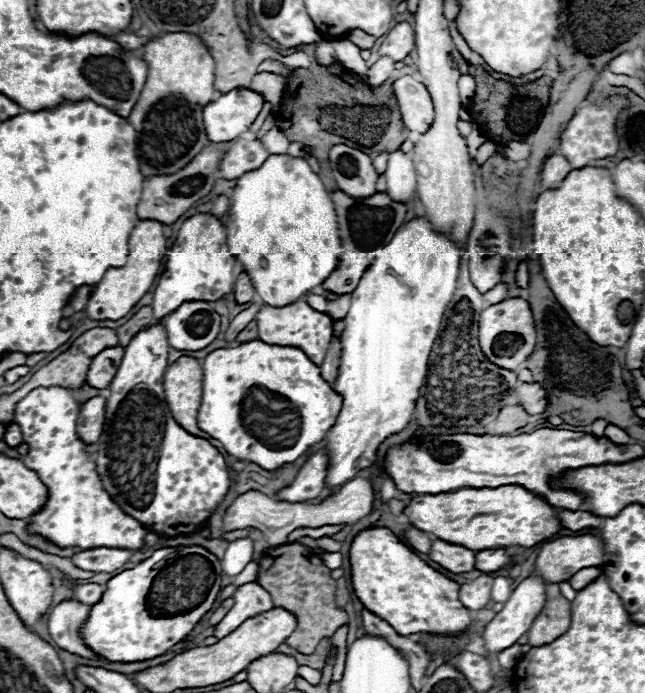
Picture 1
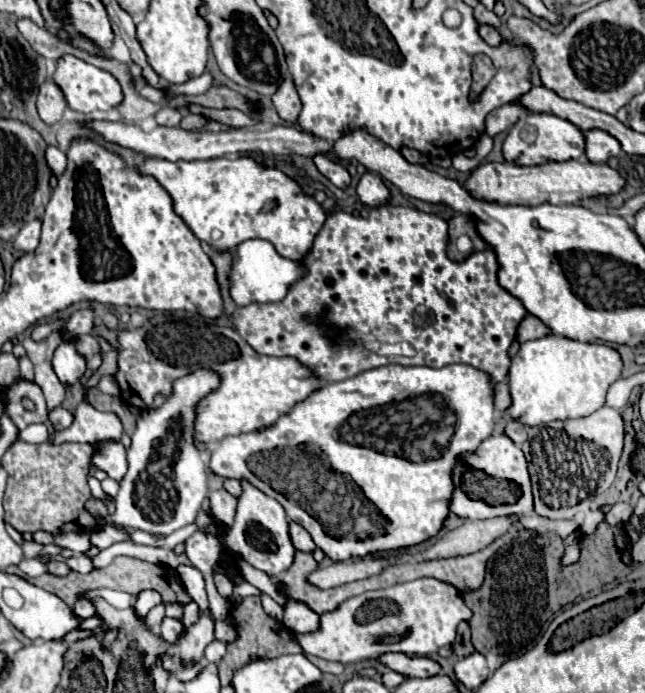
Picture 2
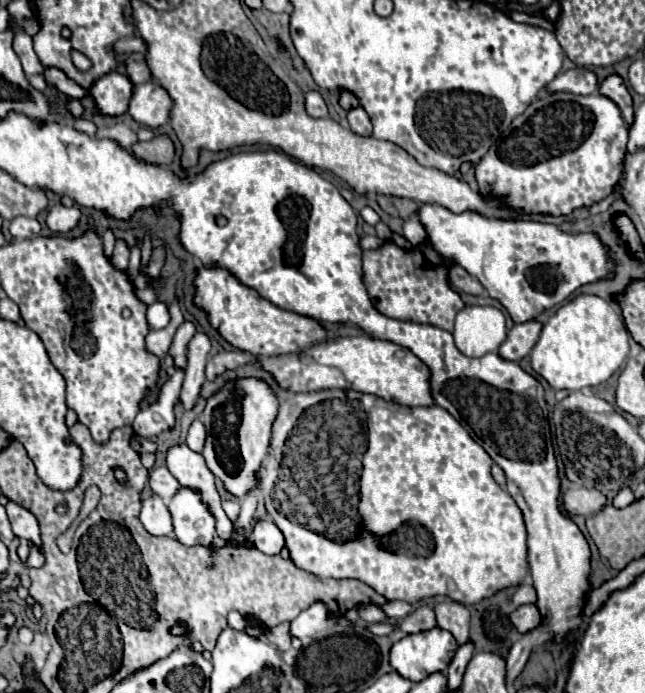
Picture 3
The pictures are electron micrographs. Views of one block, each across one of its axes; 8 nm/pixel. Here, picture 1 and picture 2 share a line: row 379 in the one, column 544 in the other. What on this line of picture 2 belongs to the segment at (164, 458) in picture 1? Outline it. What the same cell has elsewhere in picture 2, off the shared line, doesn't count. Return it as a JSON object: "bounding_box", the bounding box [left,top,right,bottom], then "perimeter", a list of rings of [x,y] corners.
{"bounding_box":[502,112,584,166],"perimeter":[[[528,112],[528,114],[520,116],[520,120],[510,128],[510,132],[504,140],[502,152],[504,152],[506,162],[514,162],[520,166],[578,160],[580,156],[584,156],[584,136],[568,120],[562,120],[562,118],[552,116],[552,114]]]}

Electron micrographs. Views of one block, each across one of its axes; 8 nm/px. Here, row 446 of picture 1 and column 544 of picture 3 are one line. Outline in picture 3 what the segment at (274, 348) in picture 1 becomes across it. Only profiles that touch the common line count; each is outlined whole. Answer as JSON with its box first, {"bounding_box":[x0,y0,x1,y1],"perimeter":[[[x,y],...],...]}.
{"bounding_box":[418,204,614,322],"perimeter":[[[420,204],[418,220],[426,230],[426,242],[446,260],[460,264],[496,298],[512,316],[514,322],[536,320],[544,310],[566,300],[576,288],[600,278],[610,278],[614,264],[606,260],[606,248],[596,234],[566,234],[554,224],[542,224],[534,220],[498,220],[486,218],[478,212],[454,214],[440,204]]]}

